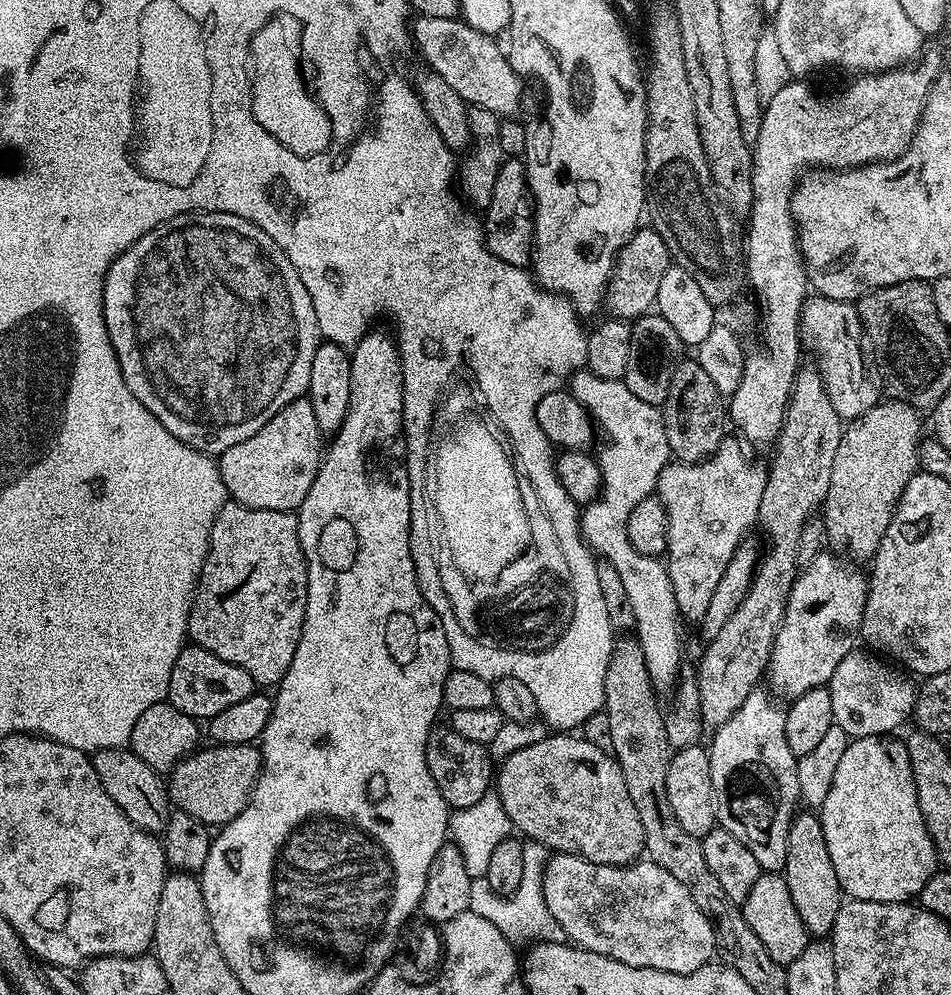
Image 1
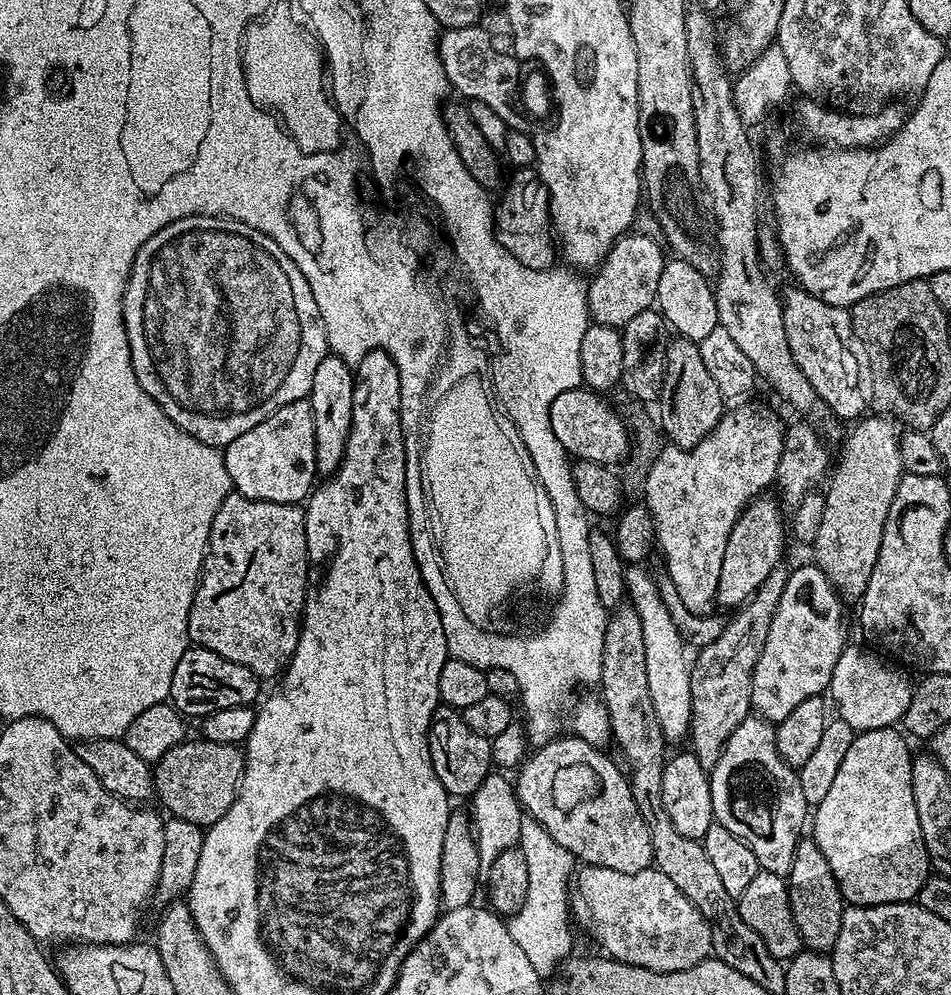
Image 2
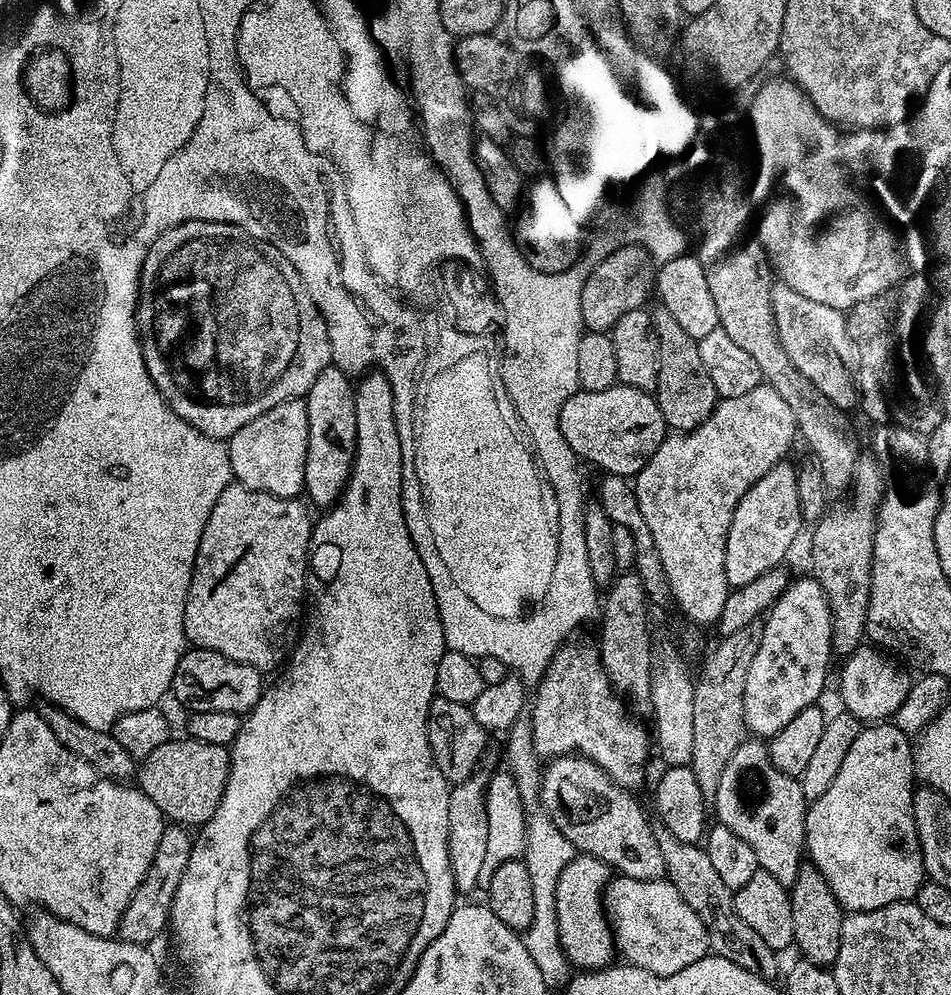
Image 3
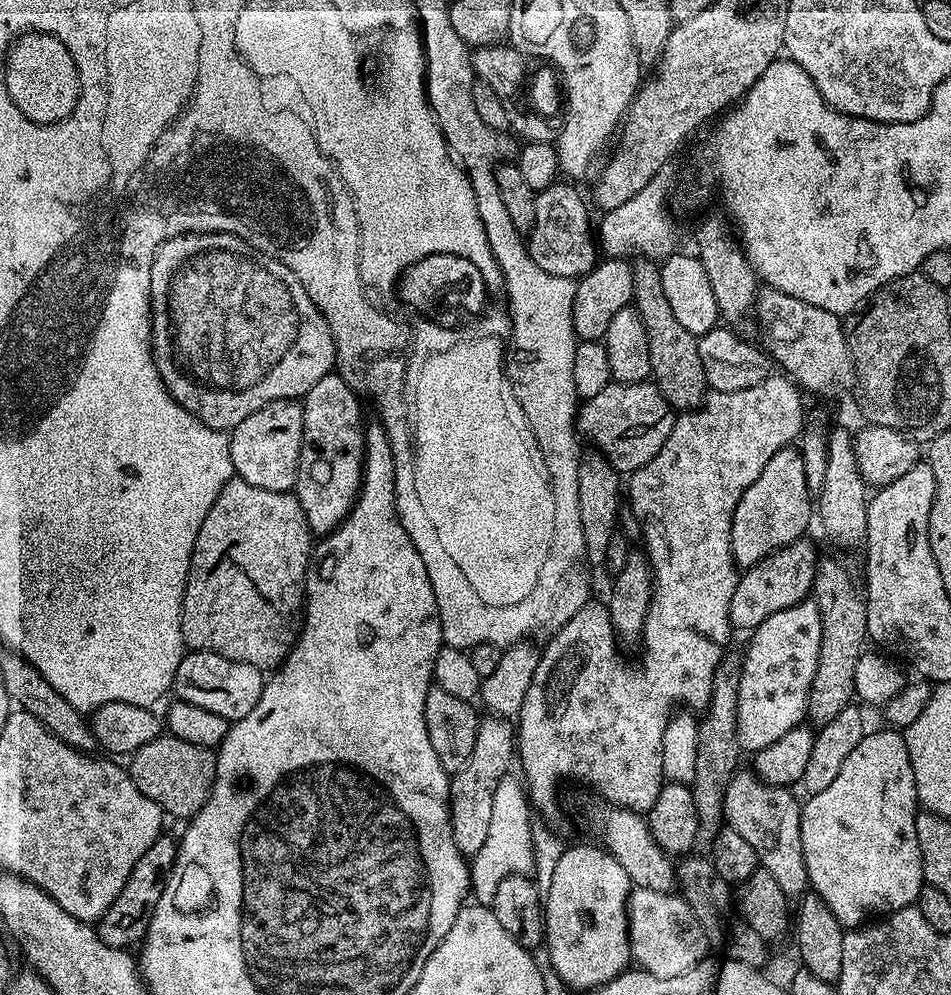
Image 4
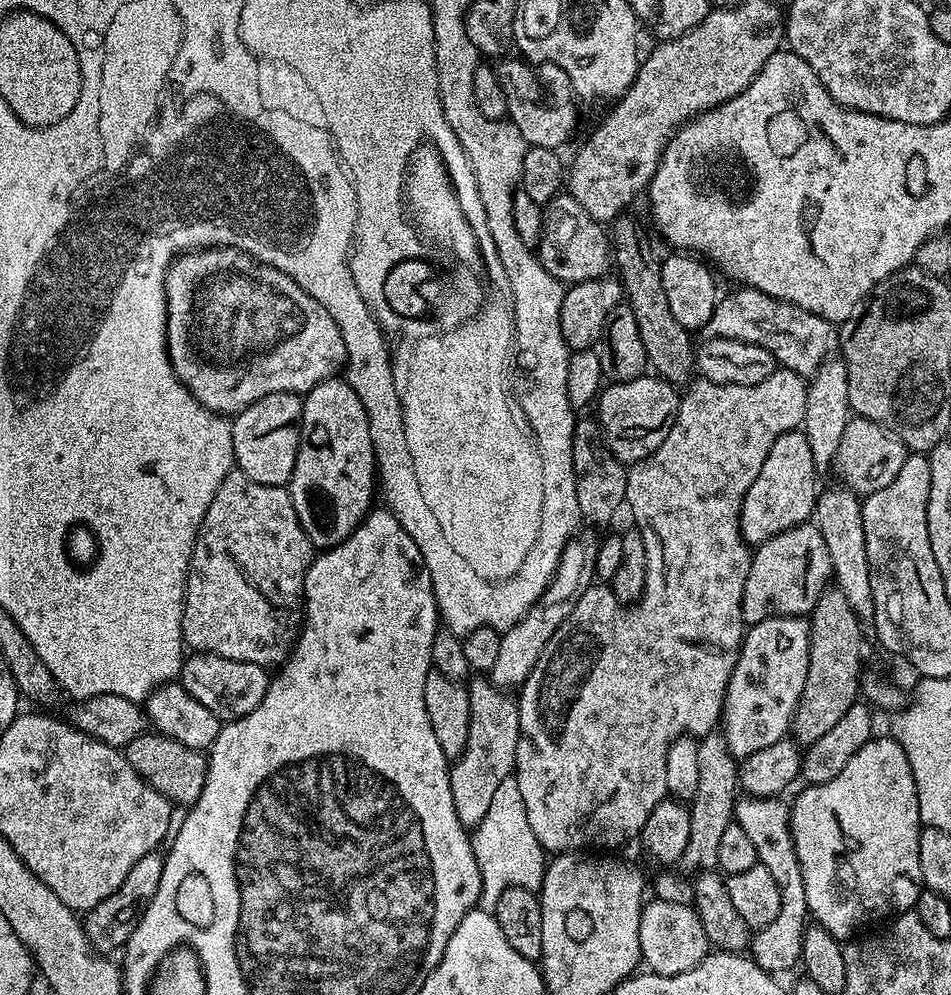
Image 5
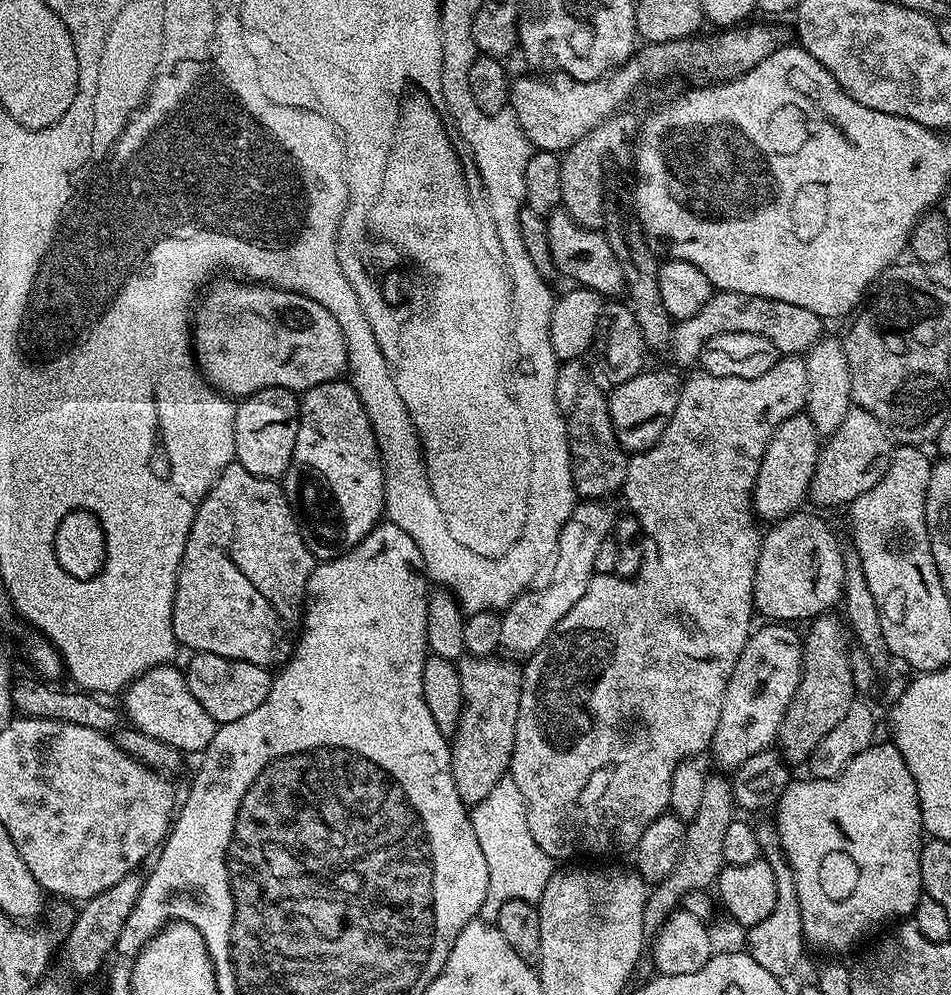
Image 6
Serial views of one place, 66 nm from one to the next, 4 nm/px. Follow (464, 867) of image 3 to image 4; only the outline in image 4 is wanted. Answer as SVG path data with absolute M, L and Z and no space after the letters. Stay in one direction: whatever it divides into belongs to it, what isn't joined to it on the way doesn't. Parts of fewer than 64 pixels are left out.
M485 715L478 726L478 738L474 740L470 762L454 773L448 785L448 817L452 820L452 833L458 850L466 858L473 858L478 850L482 850L490 830L494 790L498 790L498 782L513 771L517 756L518 732L513 721L502 716Z

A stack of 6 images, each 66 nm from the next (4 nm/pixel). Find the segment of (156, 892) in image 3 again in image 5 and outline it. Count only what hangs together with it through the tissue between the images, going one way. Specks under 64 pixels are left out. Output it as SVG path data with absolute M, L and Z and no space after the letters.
M160 850L138 858L138 862L134 862L130 874L126 874L126 882L122 882L122 886L118 886L118 890L114 890L114 894L110 894L110 898L102 898L102 902L98 902L98 906L83 913L84 933L97 952L112 954L115 948L116 951L123 949L128 939L132 937L136 929L136 921L142 918L142 914L148 911L150 905L155 901L158 882L162 882L164 873L164 858L165 853Z

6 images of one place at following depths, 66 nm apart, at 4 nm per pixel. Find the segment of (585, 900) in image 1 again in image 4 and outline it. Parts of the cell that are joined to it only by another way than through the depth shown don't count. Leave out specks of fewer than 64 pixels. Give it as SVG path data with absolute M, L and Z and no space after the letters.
M633 887L632 893L628 896L628 937L632 947L633 961L643 971L658 978L678 978L678 974L686 974L686 970L702 963L707 957L704 955L710 952L706 934L702 930L698 918L694 918L694 910L690 910L684 897L676 892Z

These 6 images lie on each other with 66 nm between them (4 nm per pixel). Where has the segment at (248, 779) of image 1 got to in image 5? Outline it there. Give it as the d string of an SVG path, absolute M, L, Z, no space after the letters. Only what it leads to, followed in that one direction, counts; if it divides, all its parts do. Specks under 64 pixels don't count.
M146 730L127 744L124 753L137 774L172 803L180 802L183 806L190 806L201 796L208 763L207 757L199 749L185 746L177 739L154 730Z

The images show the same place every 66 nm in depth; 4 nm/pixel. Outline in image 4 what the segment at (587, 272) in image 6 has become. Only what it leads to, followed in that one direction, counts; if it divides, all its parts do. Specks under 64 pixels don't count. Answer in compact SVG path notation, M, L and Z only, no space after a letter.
M563 182L554 183L536 193L536 221L526 236L530 258L534 258L534 262L546 270L546 274L558 274L571 280L585 276L598 263L593 228L579 190Z

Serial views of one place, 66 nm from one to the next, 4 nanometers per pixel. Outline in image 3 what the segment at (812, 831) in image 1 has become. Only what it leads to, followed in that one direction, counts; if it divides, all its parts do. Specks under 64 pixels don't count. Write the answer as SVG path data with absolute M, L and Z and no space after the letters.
M810 862L801 863L798 878L792 884L790 889L790 911L792 917L794 917L794 938L792 943L795 951L800 951L799 955L803 959L814 962L823 968L831 969L832 964L838 958L838 946L842 943L842 922L846 912L845 909L840 907L838 898L834 898L834 890L830 890L826 878L822 878L820 871Z

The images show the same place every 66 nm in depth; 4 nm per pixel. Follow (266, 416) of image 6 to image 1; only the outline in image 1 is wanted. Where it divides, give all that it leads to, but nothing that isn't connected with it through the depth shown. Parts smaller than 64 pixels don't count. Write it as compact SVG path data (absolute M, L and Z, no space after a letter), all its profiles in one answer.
M301 398L282 406L262 430L250 434L246 442L238 442L238 446L230 446L230 450L219 453L218 463L222 482L226 486L229 497L237 504L245 504L247 508L258 510L282 510L292 512L299 509L306 494L310 494L310 486L314 486L314 478L320 469L322 459L322 433L318 422L314 419L314 406L306 398Z

